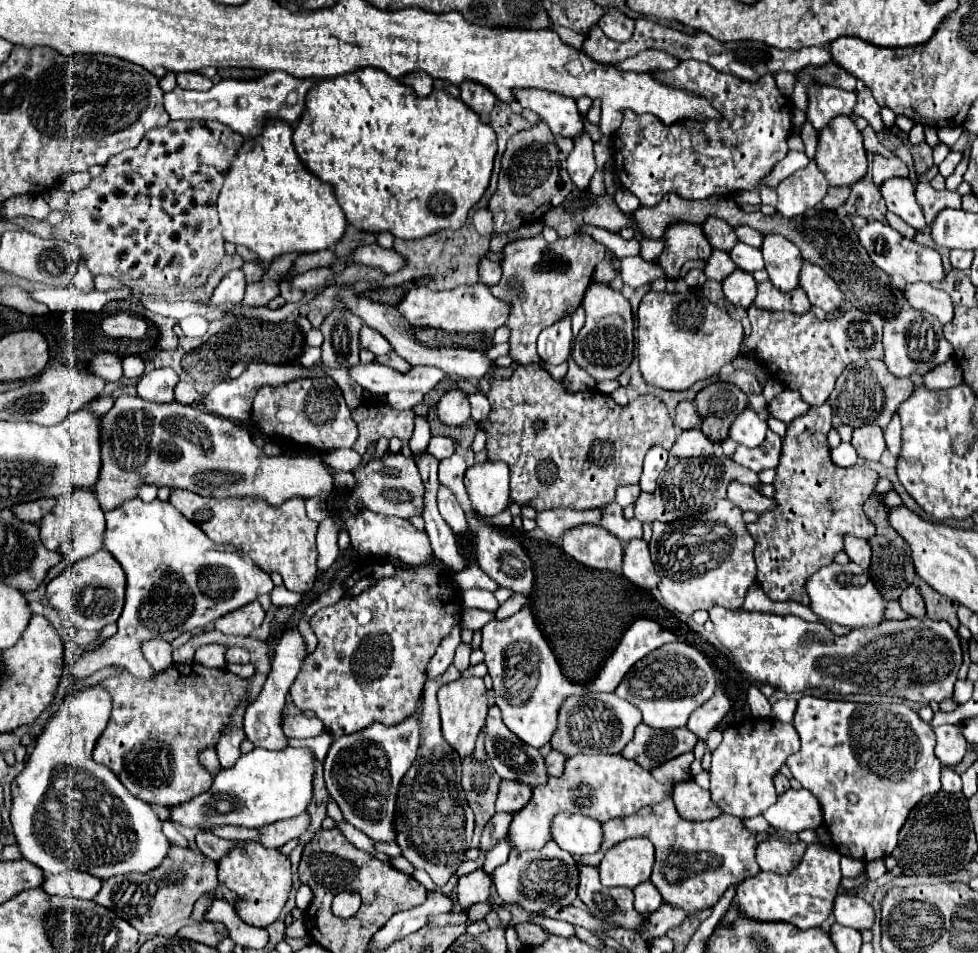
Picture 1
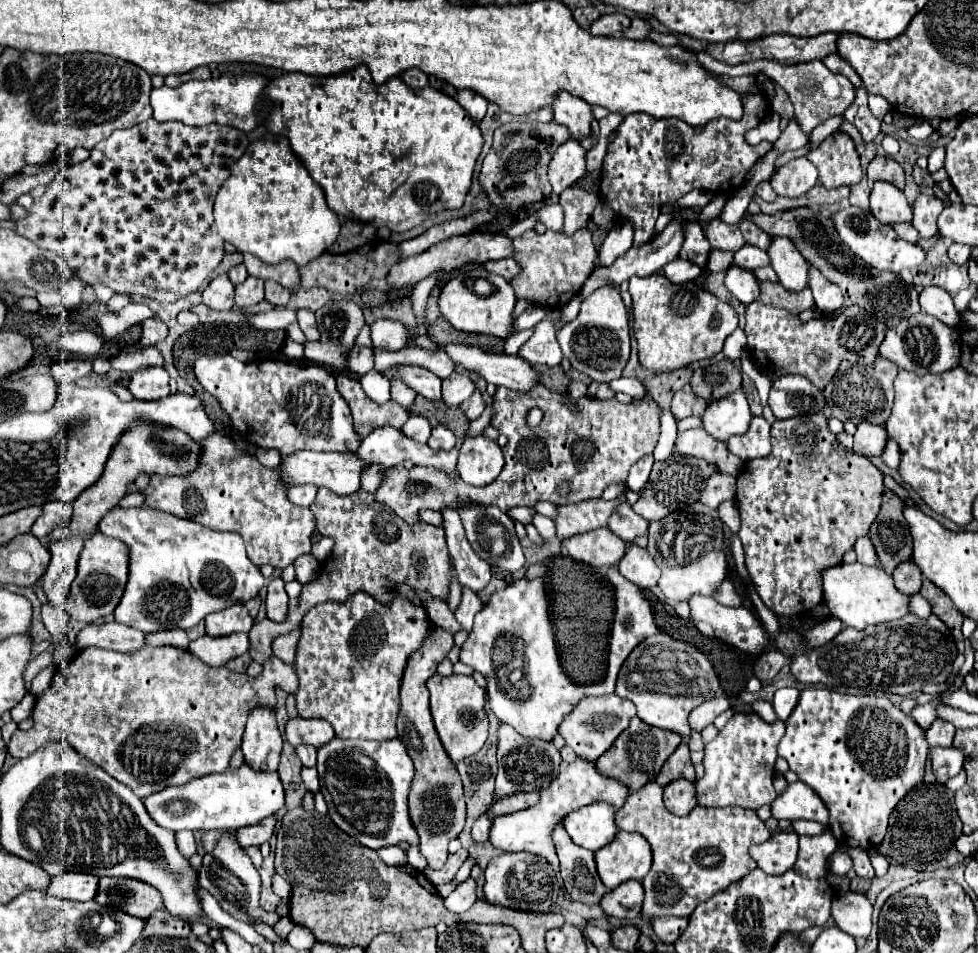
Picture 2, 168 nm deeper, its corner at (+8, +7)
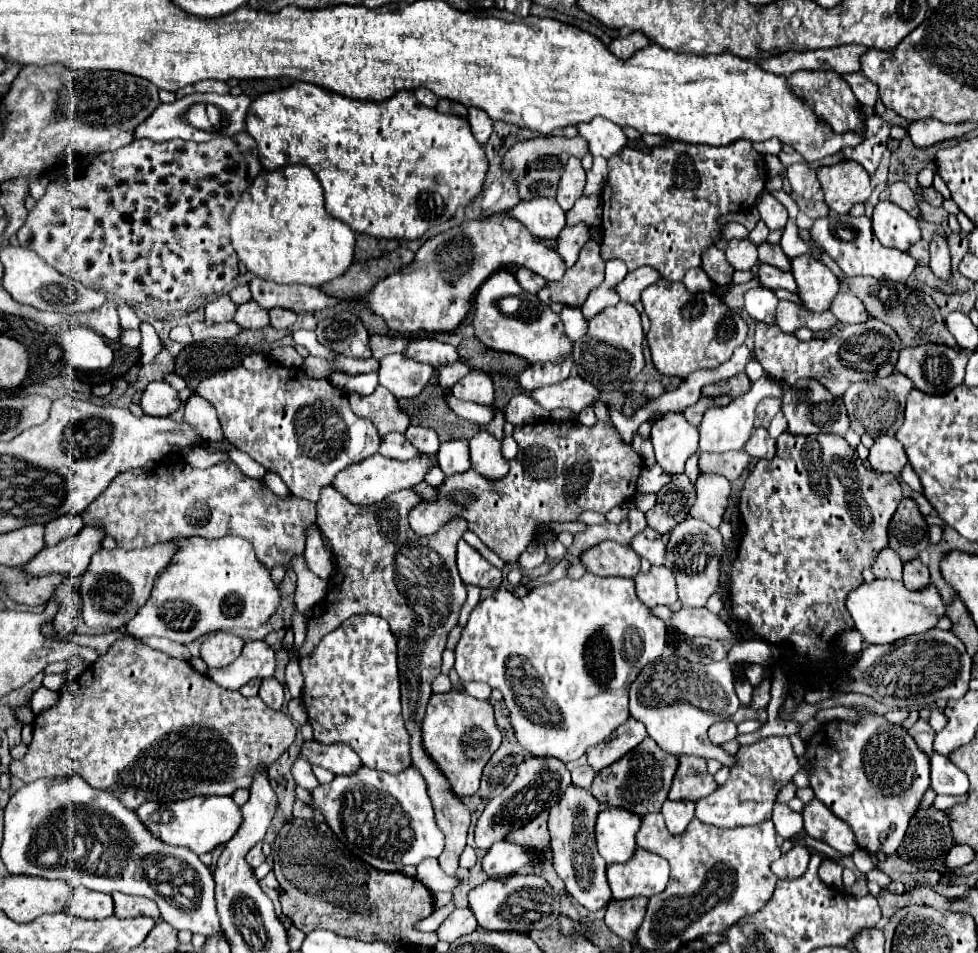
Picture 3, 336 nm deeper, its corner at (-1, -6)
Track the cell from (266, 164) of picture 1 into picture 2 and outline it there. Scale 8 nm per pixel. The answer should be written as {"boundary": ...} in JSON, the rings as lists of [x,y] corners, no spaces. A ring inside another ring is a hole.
{"boundary":[[[269,134],[251,142],[247,154],[231,168],[231,176],[215,198],[215,224],[219,236],[241,254],[253,254],[263,264],[291,260],[297,266],[319,258],[341,230],[339,216],[329,210],[321,186],[291,152],[287,138]]]}

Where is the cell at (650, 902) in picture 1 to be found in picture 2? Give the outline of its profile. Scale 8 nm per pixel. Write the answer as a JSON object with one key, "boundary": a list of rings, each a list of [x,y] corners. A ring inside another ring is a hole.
{"boundary":[[[623,882],[615,890],[609,890],[599,906],[607,916],[619,920],[633,920],[639,916],[639,906],[643,904],[643,886],[641,882]]]}

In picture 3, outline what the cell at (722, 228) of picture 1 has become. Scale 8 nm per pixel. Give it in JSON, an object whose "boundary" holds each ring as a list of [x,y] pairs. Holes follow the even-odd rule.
{"boundary":[[[732,239],[724,247],[728,263],[738,271],[750,271],[758,263],[756,245],[748,239]]]}

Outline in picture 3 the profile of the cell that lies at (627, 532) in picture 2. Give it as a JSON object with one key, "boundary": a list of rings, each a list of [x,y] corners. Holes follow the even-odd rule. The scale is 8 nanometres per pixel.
{"boundary":[[[650,527],[640,531],[638,535],[632,537],[630,547],[644,559],[648,559],[652,565],[662,565],[664,563],[664,543],[662,535]]]}

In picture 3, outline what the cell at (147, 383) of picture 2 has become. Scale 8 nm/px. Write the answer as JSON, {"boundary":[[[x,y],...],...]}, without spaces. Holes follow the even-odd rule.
{"boundary":[[[164,381],[148,383],[148,387],[142,393],[140,407],[146,415],[156,415],[156,417],[172,415],[180,407],[178,391]]]}

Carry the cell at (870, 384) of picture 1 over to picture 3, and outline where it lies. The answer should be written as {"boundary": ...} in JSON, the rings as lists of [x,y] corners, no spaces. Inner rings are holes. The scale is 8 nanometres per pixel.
{"boundary":[[[892,373],[886,379],[872,379],[872,381],[856,381],[850,385],[844,393],[844,405],[848,411],[850,427],[858,435],[870,435],[870,437],[880,437],[880,435],[894,435],[904,419],[904,399],[912,389],[912,381],[902,375],[902,373]]]}

